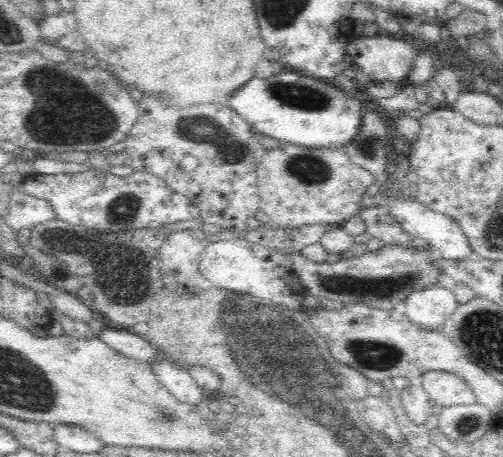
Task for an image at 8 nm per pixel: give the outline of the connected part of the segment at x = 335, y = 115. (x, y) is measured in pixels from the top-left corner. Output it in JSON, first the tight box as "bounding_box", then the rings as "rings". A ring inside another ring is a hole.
{"bounding_box":[230,74,364,149],"rings":[[[280,74],[250,80],[230,100],[232,109],[258,134],[293,144],[304,149],[346,148],[350,146],[363,128],[364,97],[346,93],[334,83],[316,80],[304,74]]]}

